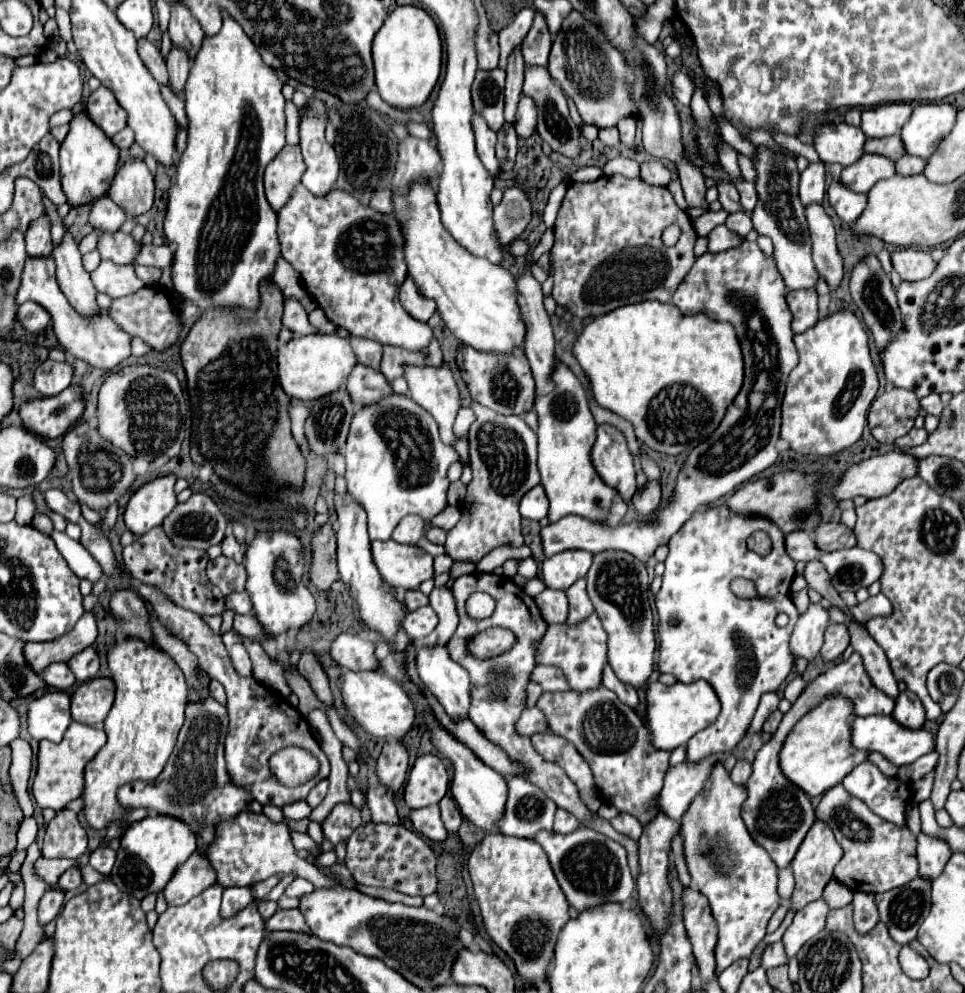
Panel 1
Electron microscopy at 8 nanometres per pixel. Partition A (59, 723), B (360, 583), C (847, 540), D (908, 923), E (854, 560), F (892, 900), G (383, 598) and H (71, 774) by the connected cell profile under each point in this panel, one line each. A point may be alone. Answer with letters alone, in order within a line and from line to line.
A
B G
C
D F
E
H

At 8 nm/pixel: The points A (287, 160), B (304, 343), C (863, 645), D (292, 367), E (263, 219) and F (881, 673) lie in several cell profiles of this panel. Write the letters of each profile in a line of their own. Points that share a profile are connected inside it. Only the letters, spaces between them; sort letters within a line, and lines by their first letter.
A
B D
C F
E

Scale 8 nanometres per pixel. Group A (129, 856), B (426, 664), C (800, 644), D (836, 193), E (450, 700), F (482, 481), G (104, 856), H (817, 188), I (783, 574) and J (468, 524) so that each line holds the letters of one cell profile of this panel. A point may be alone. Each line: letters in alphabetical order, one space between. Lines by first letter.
A
B E
C
D
F J
G
H
I

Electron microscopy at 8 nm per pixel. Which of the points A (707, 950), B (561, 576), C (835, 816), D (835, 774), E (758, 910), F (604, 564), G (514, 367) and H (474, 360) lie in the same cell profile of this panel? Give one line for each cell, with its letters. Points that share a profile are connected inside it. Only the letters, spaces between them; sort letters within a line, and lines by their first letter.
A
B
C
D
E
F
G H

